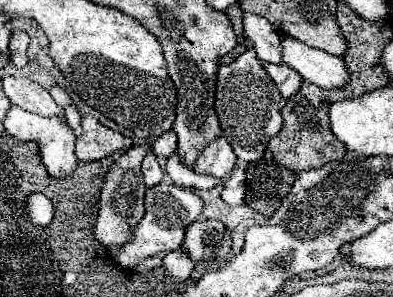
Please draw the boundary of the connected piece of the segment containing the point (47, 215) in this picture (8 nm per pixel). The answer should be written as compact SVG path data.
M35 193L26 199L26 211L34 225L48 225L54 217L54 205L42 193Z

